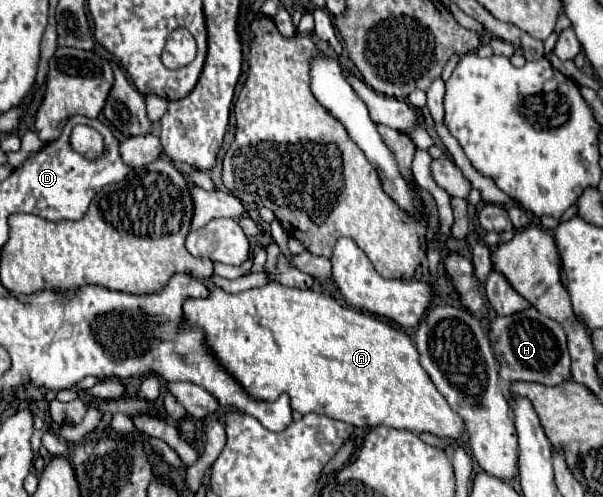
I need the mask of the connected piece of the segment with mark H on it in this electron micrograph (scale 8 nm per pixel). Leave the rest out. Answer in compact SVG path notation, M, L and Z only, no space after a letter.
M535 307L519 311L509 317L495 317L491 321L489 337L493 341L493 351L499 361L499 377L515 383L515 381L535 381L541 385L559 385L571 379L571 359L567 349L567 337L563 327L541 315Z

